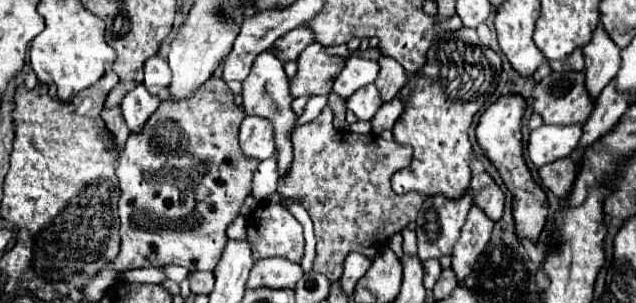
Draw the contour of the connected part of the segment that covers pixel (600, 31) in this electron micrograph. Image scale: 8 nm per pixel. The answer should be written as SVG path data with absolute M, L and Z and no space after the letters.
M598 26L592 34L590 44L586 44L582 52L586 60L584 76L588 94L596 100L596 96L600 96L604 86L608 86L614 80L620 68L620 48L610 40L604 28Z

